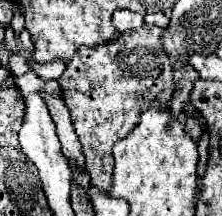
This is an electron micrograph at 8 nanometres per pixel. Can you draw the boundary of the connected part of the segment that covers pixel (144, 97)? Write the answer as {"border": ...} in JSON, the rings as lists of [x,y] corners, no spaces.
{"border":[[[144,25],[142,29],[136,31],[126,31],[118,37],[114,43],[106,43],[100,47],[82,47],[78,53],[86,53],[86,89],[82,91],[84,95],[68,95],[64,97],[66,101],[72,101],[70,115],[74,121],[80,121],[82,129],[74,129],[80,145],[82,145],[82,155],[86,161],[86,169],[92,177],[92,183],[100,191],[108,191],[112,185],[112,167],[114,167],[114,157],[112,157],[112,147],[116,141],[124,139],[138,123],[138,115],[152,107],[152,101],[164,91],[164,103],[172,99],[174,83],[172,83],[172,67],[168,61],[168,55],[162,45],[162,27],[156,25]]]}

